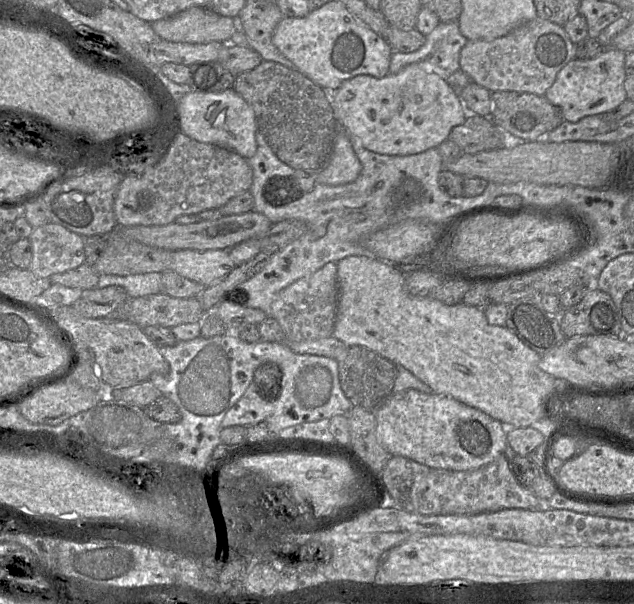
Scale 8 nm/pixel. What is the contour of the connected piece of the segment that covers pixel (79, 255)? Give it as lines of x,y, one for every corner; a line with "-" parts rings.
59,224
39,226
28,239
32,250
28,270
37,277
49,278
85,263
85,238

